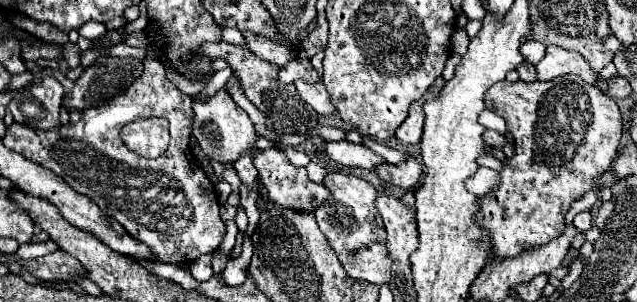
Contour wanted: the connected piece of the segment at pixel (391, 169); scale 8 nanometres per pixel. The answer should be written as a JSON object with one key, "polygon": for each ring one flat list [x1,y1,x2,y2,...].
{"polygon":[[409,155,409,159,405,159,405,163,381,163,381,167,377,167,377,175,387,181,387,183,393,183,397,187,403,187,403,189,413,189,421,177,421,163]]}

